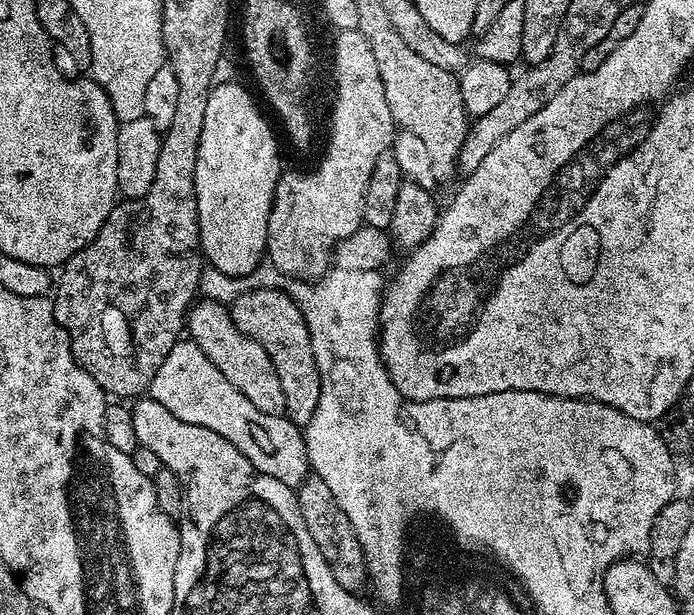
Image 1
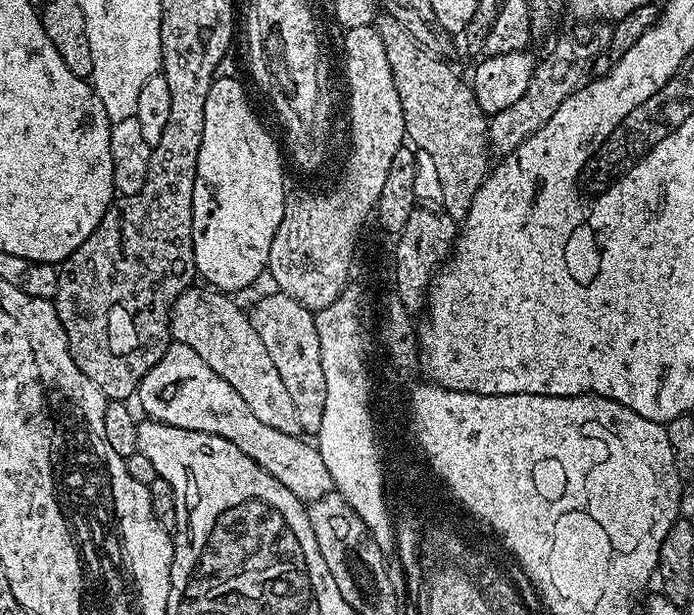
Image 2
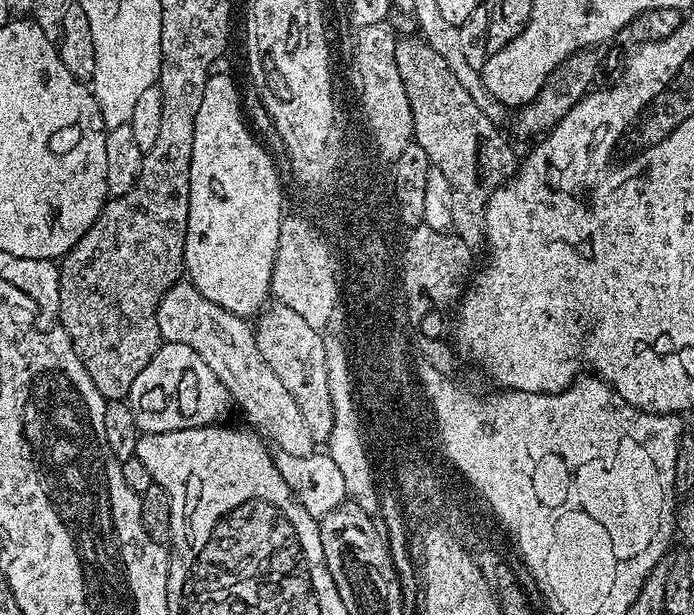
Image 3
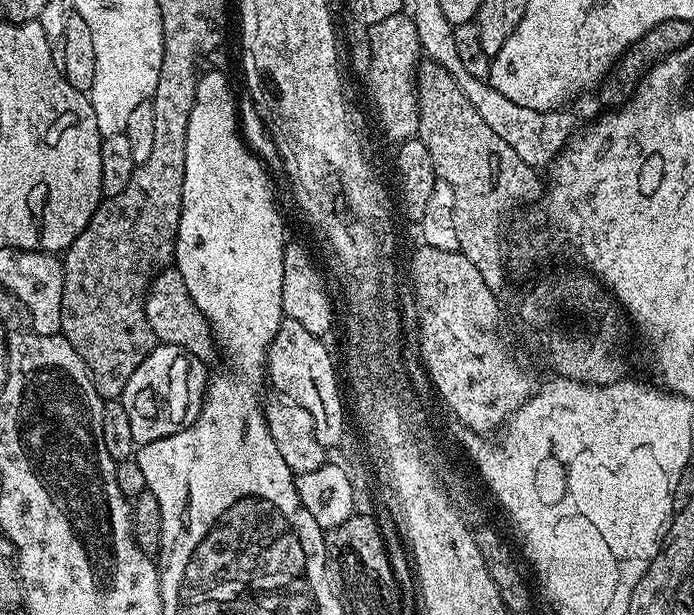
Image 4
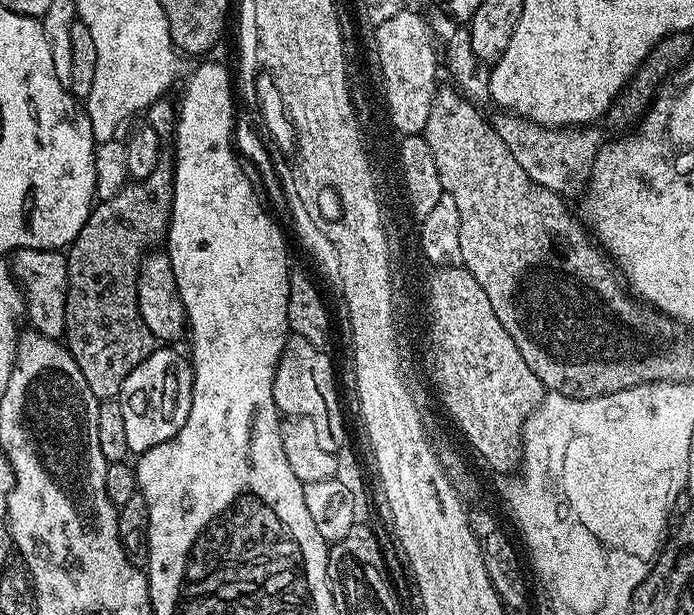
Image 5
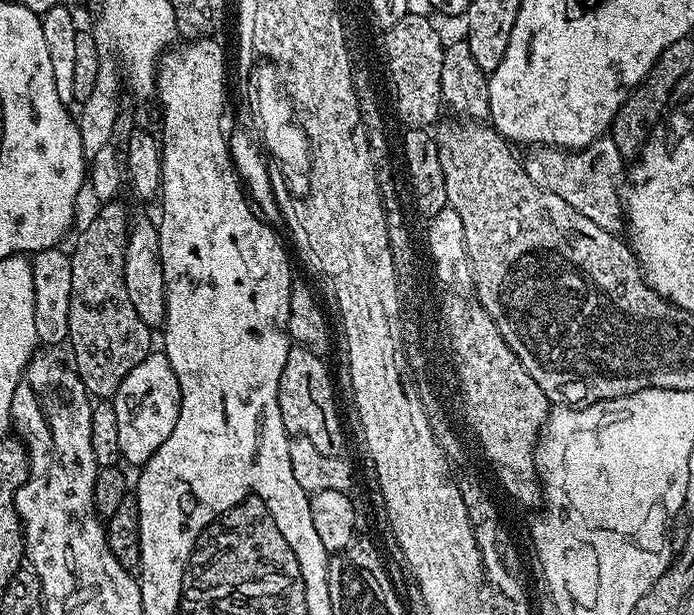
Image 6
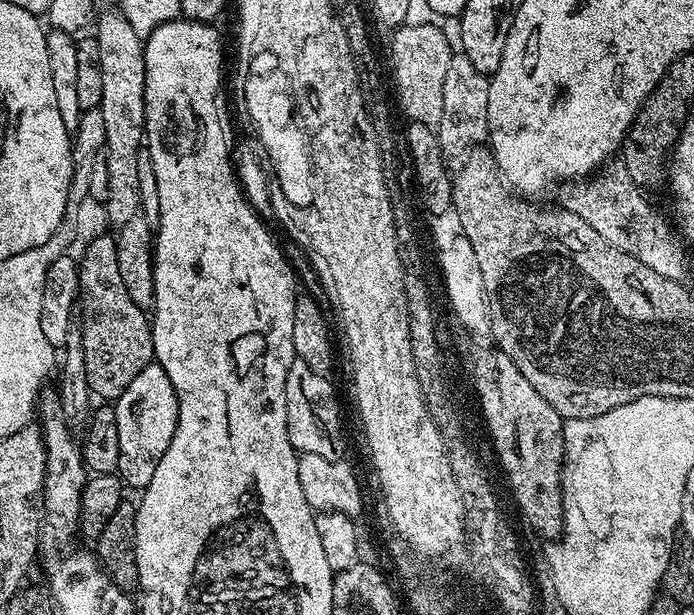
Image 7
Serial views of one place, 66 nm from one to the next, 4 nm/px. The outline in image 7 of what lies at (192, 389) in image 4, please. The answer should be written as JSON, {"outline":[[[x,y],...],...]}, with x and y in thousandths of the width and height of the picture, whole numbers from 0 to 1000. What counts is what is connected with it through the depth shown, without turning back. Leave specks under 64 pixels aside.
{"outline":[[[220,589],[203,602],[199,615],[193,615],[187,628],[182,628],[182,634],[176,634],[176,641],[164,654],[164,662],[170,680],[170,725],[176,743],[170,772],[186,795],[205,797],[219,776],[218,766],[210,763],[225,754],[233,738],[239,738],[245,712],[251,712],[256,686],[254,636],[245,615],[239,615],[239,602]]]}

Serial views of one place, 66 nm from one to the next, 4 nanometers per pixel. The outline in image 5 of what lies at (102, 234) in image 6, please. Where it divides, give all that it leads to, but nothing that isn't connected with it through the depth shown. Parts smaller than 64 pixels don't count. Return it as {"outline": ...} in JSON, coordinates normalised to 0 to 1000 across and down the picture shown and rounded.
{"outline":[[[232,257],[226,273],[209,293],[180,299],[164,322],[146,325],[127,350],[112,387],[97,405],[98,470],[95,472],[95,530],[91,551],[98,572],[112,589],[124,628],[135,634],[138,649],[160,650],[171,646],[173,631],[182,621],[187,602],[207,587],[220,566],[226,564],[225,548],[216,543],[205,511],[199,504],[196,454],[202,444],[202,424],[220,400],[242,380],[242,356],[248,353],[248,283],[251,267],[246,259]]]}

